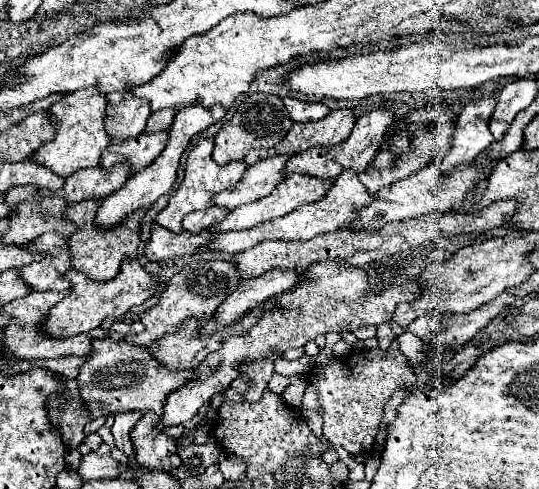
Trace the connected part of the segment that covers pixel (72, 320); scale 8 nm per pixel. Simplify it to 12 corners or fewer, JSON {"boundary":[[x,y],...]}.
{"boundary":[[123,259],[111,281],[75,269],[71,295],[49,311],[43,333],[71,337],[123,317],[165,283]]}

